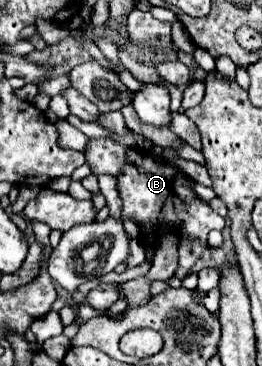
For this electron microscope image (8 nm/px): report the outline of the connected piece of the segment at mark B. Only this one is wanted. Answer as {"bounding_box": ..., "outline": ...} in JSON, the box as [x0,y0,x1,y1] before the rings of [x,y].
{"bounding_box":[84,137,224,279],"outline":[[[110,137],[90,139],[84,149],[86,163],[90,165],[94,175],[112,175],[118,181],[118,195],[122,199],[122,217],[130,219],[140,229],[140,241],[146,249],[156,249],[160,241],[168,233],[178,235],[178,269],[174,273],[176,279],[186,279],[194,263],[206,251],[206,237],[212,229],[224,229],[224,219],[208,205],[208,201],[200,199],[190,179],[170,165],[164,159],[154,159],[150,153],[138,147],[122,145]]]}

